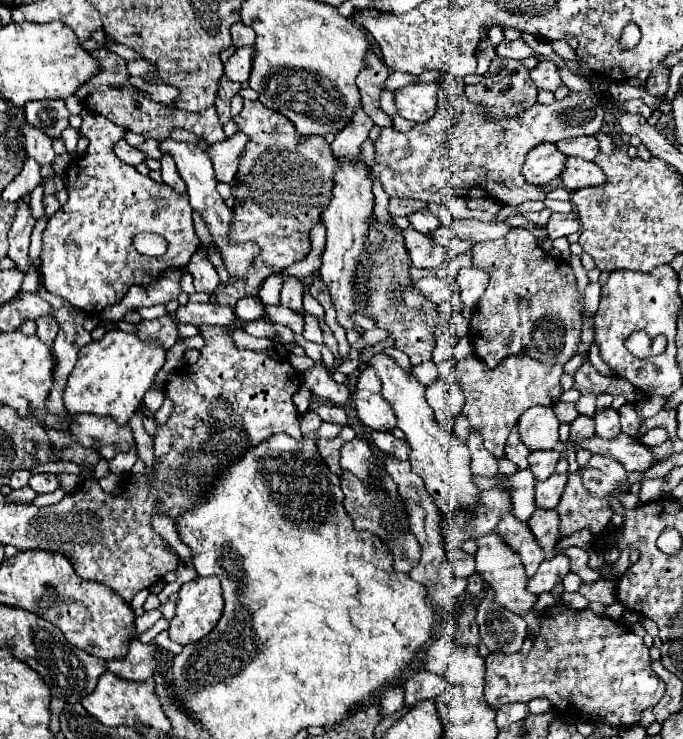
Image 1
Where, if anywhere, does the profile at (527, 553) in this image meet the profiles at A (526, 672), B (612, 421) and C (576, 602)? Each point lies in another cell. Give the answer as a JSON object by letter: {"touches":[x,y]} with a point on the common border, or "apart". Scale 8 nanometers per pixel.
{"A":"apart","B":"apart","C":"apart"}

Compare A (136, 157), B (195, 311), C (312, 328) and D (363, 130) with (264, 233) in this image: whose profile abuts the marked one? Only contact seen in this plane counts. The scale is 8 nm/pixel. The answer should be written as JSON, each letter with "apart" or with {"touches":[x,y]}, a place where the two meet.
{"A":"apart","B":{"touches":[224,305]},"C":"apart","D":{"touches":[332,153]}}

